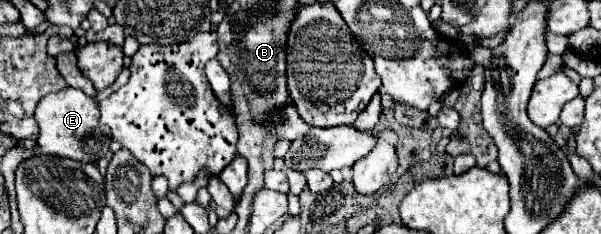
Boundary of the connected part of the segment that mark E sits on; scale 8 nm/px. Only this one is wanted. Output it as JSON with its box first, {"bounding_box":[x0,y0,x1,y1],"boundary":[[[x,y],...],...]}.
{"bounding_box":[35,87,111,163],"boundary":[[[65,87],[59,93],[45,95],[35,109],[35,121],[41,129],[37,139],[41,153],[85,163],[97,163],[109,151],[111,129],[99,121],[99,107],[95,99],[85,95],[81,89]]]}

